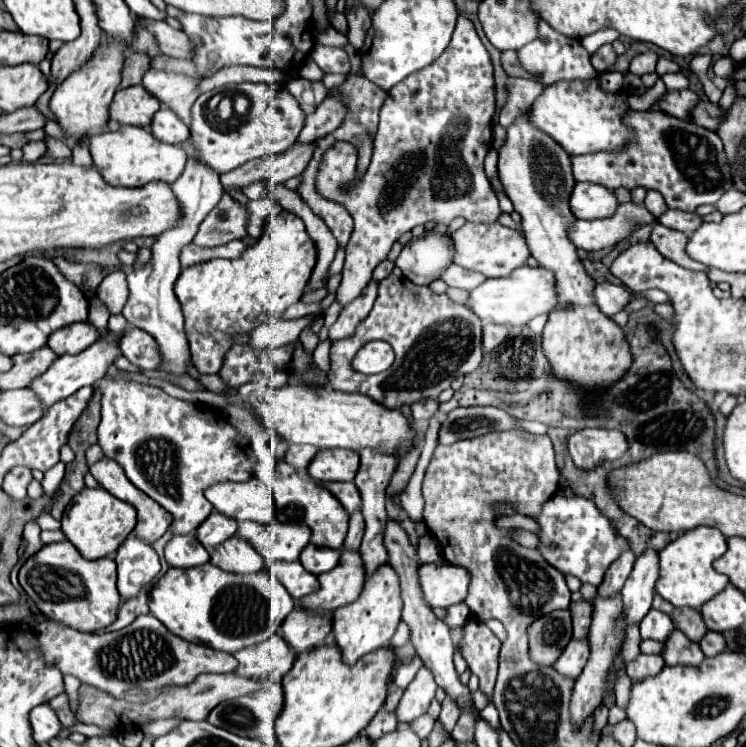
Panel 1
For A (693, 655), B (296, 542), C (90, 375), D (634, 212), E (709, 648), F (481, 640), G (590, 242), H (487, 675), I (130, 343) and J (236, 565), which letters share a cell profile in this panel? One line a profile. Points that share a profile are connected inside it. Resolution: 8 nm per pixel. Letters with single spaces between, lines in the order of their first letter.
A
B
C
D G
E
F H
I
J

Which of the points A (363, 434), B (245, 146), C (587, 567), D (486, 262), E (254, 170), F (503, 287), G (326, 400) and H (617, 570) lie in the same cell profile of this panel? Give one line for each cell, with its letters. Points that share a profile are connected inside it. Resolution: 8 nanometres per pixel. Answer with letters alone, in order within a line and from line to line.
A G
B
C
D
E
F
H

